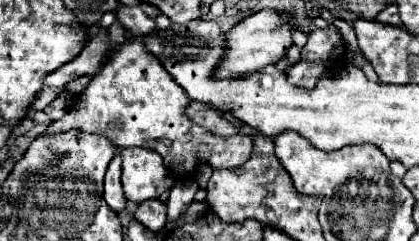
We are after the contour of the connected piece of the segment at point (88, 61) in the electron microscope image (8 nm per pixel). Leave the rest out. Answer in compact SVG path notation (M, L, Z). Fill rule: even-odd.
M101 32L97 38L87 42L87 46L81 50L81 54L77 58L63 64L61 68L49 72L43 78L43 86L61 88L63 84L67 84L69 80L73 80L73 78L77 78L81 74L95 74L99 70L99 64L101 64L107 50L109 50L107 32Z

